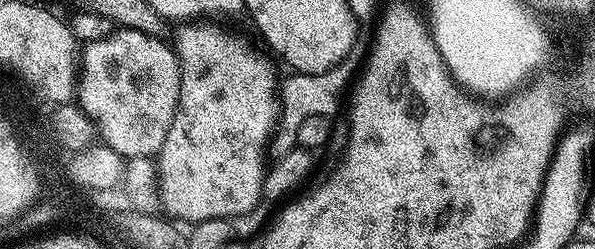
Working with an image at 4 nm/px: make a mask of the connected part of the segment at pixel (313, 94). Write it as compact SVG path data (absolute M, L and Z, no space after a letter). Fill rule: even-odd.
M370 17L358 21L358 34L355 44L352 46L352 53L349 54L341 64L333 66L325 73L317 74L298 74L292 73L291 77L282 79L280 83L280 121L277 131L272 139L272 147L276 155L283 155L293 150L297 141L299 125L309 116L327 115L334 117L336 111L340 108L343 100L343 94L348 91L354 76L356 68L364 61L368 50L372 47L375 28Z

